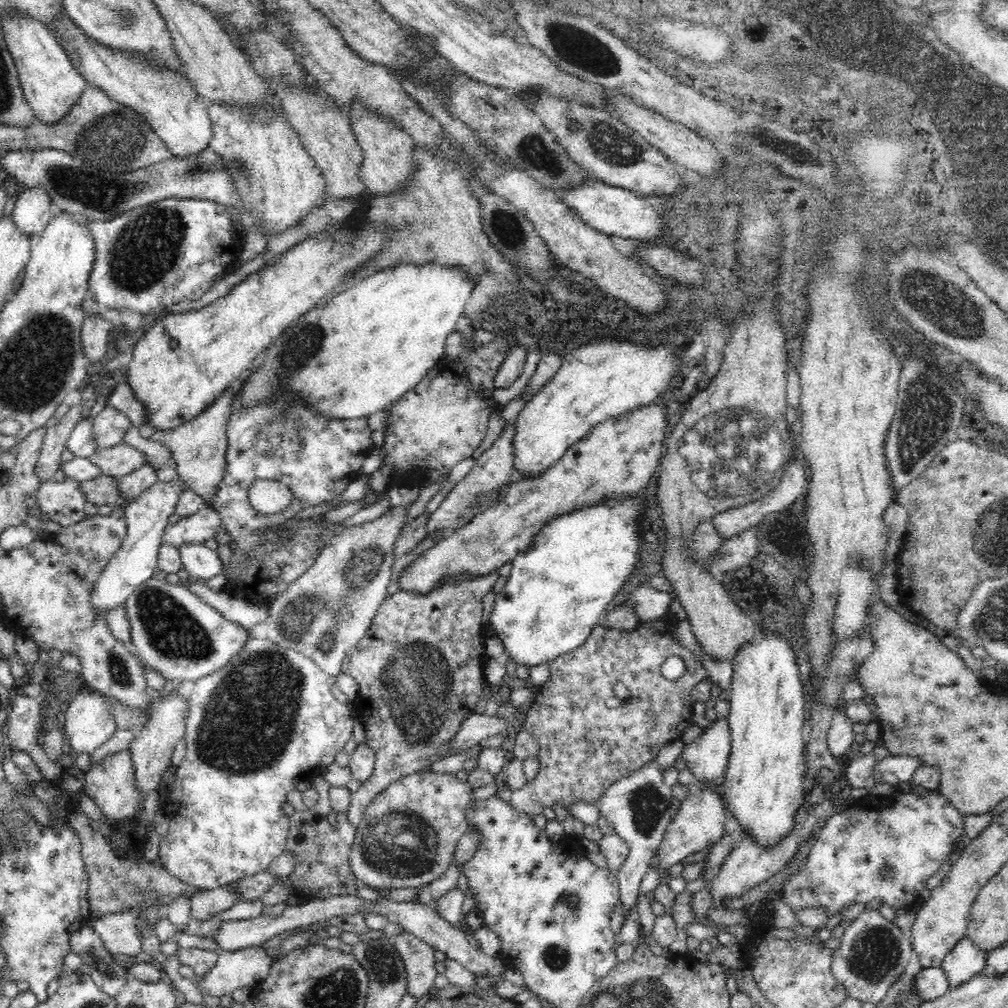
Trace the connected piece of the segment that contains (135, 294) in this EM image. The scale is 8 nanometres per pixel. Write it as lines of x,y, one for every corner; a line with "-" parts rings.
194,198
166,199
123,212
113,219
106,220
106,222
88,222
84,219
83,223
87,224
90,236
92,236
95,243
95,259
89,276
89,290
97,302
96,304
102,304
102,306
108,306
108,308
116,308
116,310
131,310
132,312
147,315
156,309
164,309
169,305
178,304
178,302
198,300
212,286
219,274
231,271
232,266
239,261
239,256
243,249
243,235
234,229
234,223
232,223
232,218
229,215
229,207
211,200
196,200

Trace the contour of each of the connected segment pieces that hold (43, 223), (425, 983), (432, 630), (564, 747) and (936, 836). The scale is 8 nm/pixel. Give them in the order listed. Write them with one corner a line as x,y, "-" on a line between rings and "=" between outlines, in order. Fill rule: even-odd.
36,186
17,195
11,217
18,231
35,240
47,230
53,210
50,195
41,186
=
408,931
395,936
395,948
405,963
407,973
407,994
416,996
429,995
431,989
441,982
437,973
435,949
419,940
=
496,571
476,579
463,577
456,580
455,577
455,580
444,580
442,586
430,590
428,594
399,590
382,602
366,636
344,657
342,673
356,680
359,686
355,701
356,717
365,726
365,742
376,755
372,776
351,794
347,820
354,828
362,822
373,798
390,783
429,770
433,762
445,758
462,721
476,714
480,695
489,684
483,673
487,634
482,623
482,600
490,590
494,591
499,577
=
670,618
656,620
656,622
639,622
634,630
631,631
618,631
610,629
610,627
604,627
604,621
598,622
590,636
584,641
584,644
581,644
572,650
572,652
566,652
566,654
560,654
558,658
550,660
547,663
548,669
550,671
549,679
542,685
539,686
534,692
534,702
531,705
531,708
528,712
528,715
524,719
523,728
526,729
530,734
536,737
536,740
539,740
539,752
538,758
540,762
539,772
535,778
531,781
526,782
518,790
512,791
513,795
511,796
512,807
518,809
518,811
530,815
534,818
537,814
543,814
545,806
550,806
553,808
556,804
560,804
564,810
570,804
575,802
586,801
592,804
596,804
597,800
618,780
630,776
632,772
640,770
644,764
652,762
658,756
658,752
662,750
664,744
678,740
682,737
682,733
688,726
695,724
693,706
695,700
692,697
692,690
694,686
700,684
702,680
707,678
707,670
702,667
702,662
697,655
690,650
680,645
676,637
674,637
674,629
676,628
676,623
672,622
-
678,655
686,664
685,673
676,680
666,679
660,672
660,666
664,664
666,658
670,656
=
913,788
911,792
903,793
898,790
891,795
878,796
867,794
860,799
852,800
841,813
835,812
831,817
826,819
822,830
820,830
818,839
815,840
815,843
806,857
804,868
796,871
784,880
785,883
783,884
783,889
780,891
782,899
788,906
790,906
797,916
800,913
800,910
816,906
816,908
824,909
831,918
838,915
843,909
847,909
847,906
849,907
850,905
862,903
865,905
866,903
872,902
872,900
881,900
882,904
887,904
895,910
902,908
908,908
911,910
915,909
918,906
919,901
927,894
926,882
928,882
928,878
930,878
930,876
932,876
935,872
938,872
944,864
948,863
948,858
950,858
950,854
952,854
952,844
954,844
954,842
961,844
964,834
966,834
964,815
956,809
956,807
954,807
954,805
952,805
946,797
944,797
940,790
927,790
923,794
918,794
-
882,866
889,866
893,872
891,877
887,879
886,877
882,877

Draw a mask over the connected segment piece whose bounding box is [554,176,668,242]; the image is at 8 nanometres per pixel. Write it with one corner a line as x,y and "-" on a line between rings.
590,176
582,186
576,188
560,188
554,190
560,200
578,212
580,218
590,228
606,234
636,241
649,241
661,236
668,236
660,212
654,209
652,203
644,197
637,196
632,191
609,185
604,181

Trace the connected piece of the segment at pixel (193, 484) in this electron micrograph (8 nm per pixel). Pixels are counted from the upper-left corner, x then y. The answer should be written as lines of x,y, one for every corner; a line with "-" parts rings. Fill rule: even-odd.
252,366
244,373
241,386
237,391
233,394
230,394
228,391
222,392
202,414
198,414
193,420
182,424
182,426
175,430
146,433
148,439
166,445
172,452
173,458
177,463
178,478
185,482
186,487
190,491
202,497
206,502
206,506
210,506
211,501
214,500
221,490
222,478
224,478
227,470
227,426
233,412
234,400
236,400
237,394
245,383
245,377
250,376
254,369
255,367

